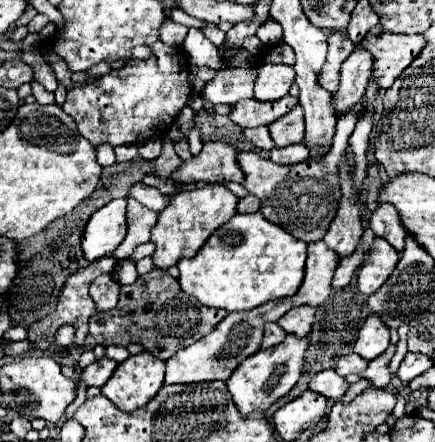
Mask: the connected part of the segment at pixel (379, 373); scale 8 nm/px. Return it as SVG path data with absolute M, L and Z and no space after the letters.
M391 344L381 356L377 356L375 360L369 362L369 366L365 368L363 374L359 374L361 378L367 378L371 380L371 386L377 386L377 388L385 388L391 380L391 372L389 372L389 360L393 358L395 354L395 344Z

